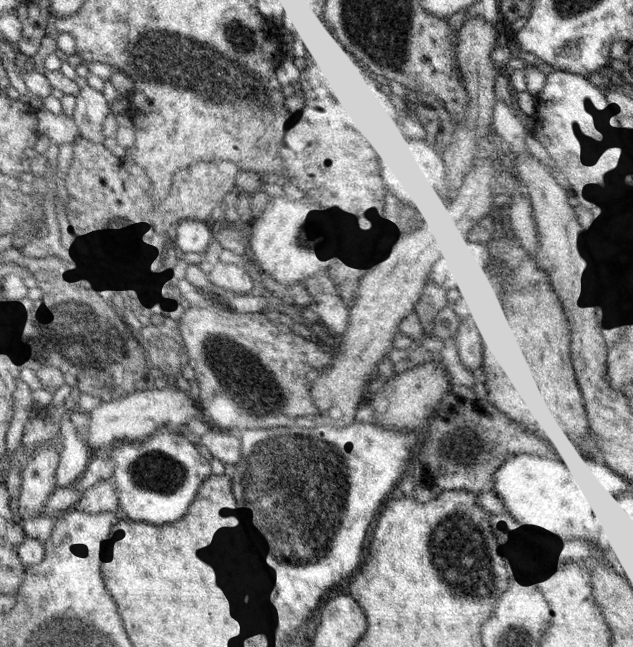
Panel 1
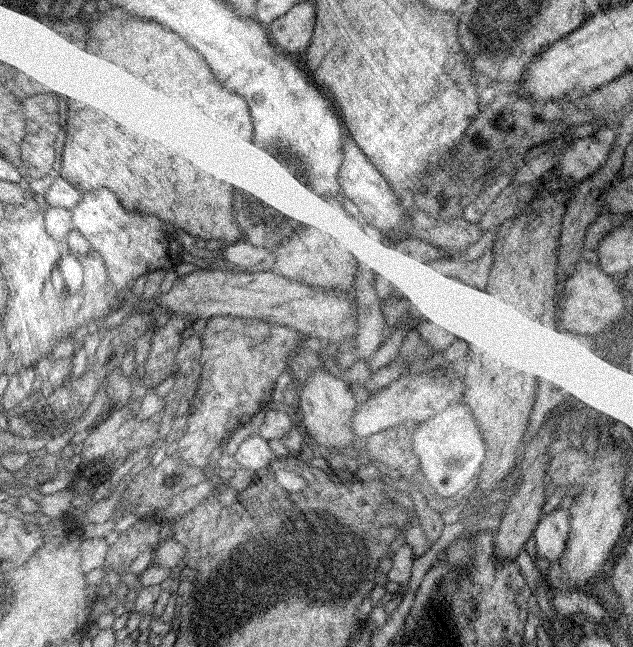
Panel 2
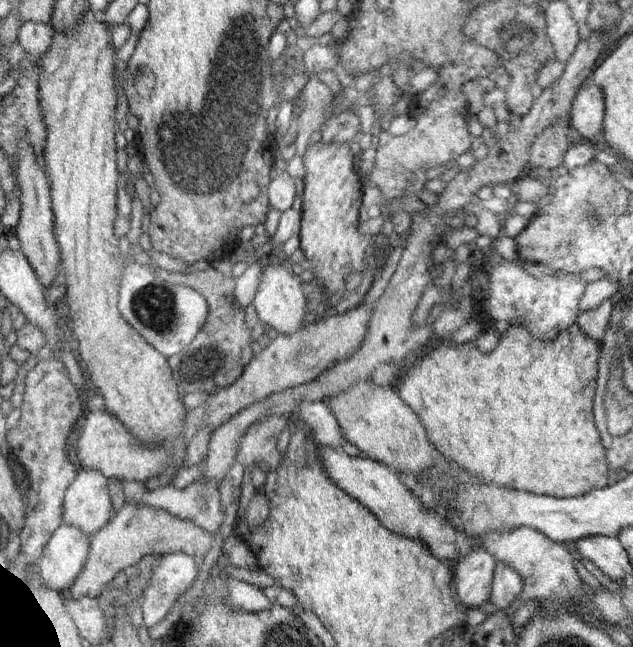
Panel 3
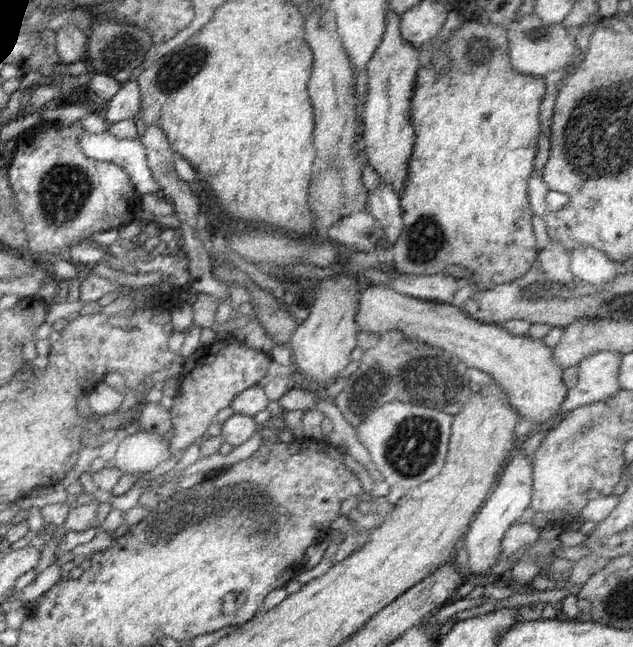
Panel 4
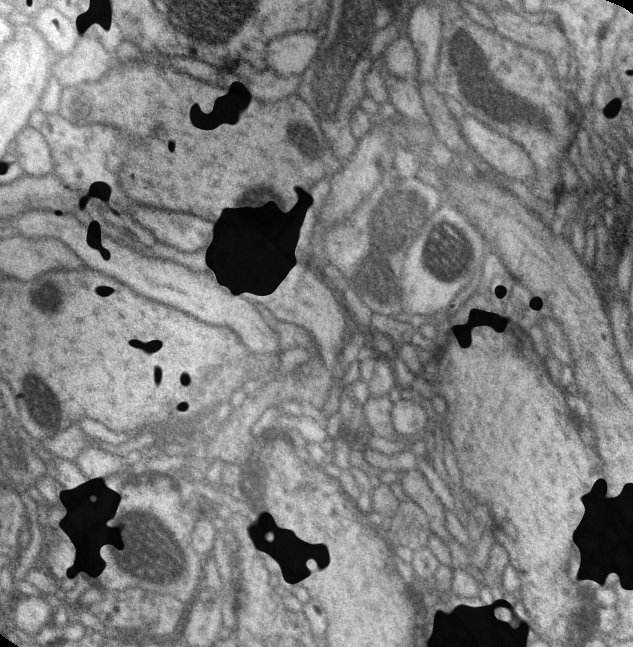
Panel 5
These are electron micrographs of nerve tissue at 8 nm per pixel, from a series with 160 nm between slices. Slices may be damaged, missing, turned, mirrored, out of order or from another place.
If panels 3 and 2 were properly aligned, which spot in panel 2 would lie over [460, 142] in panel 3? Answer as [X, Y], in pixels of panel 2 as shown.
[94, 440]

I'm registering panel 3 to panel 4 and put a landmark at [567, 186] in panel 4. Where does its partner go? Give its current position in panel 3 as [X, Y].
[265, 607]

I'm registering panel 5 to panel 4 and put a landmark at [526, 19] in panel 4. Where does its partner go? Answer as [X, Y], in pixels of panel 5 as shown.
[59, 59]

